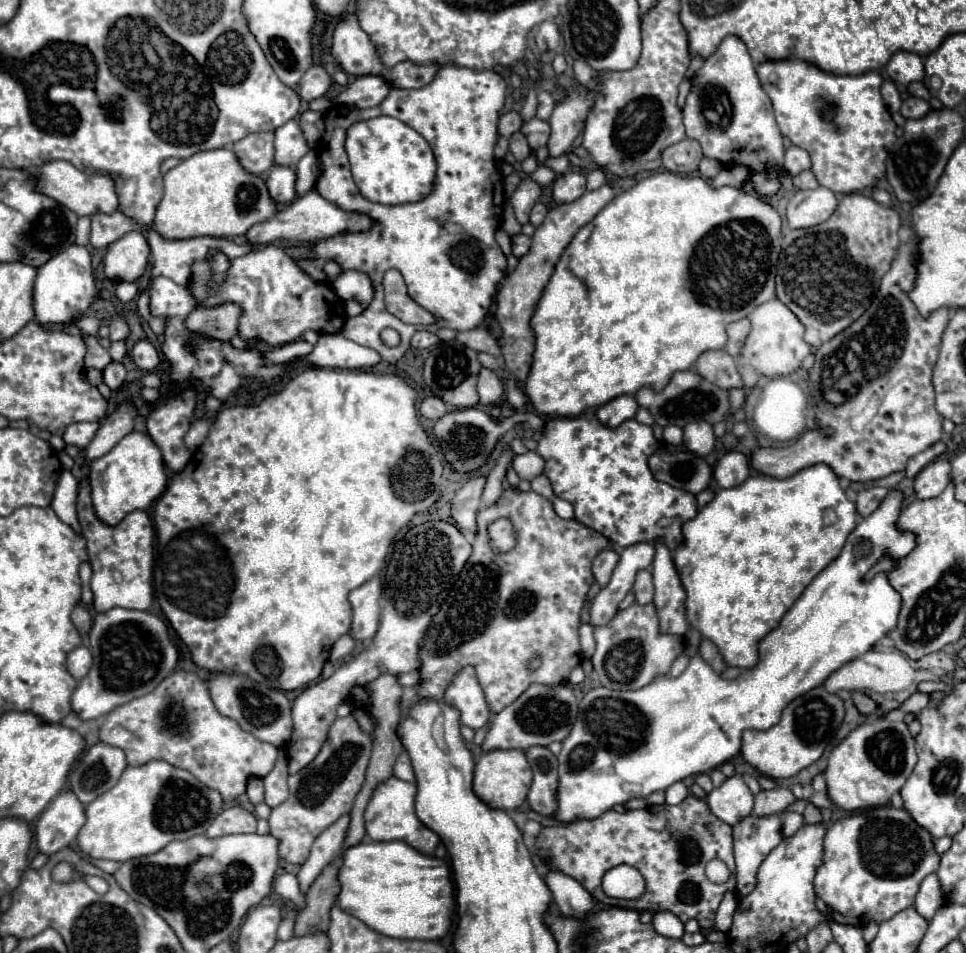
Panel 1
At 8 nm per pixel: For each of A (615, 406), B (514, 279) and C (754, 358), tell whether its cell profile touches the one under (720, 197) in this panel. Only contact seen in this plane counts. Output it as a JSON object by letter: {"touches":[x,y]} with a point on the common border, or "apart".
{"A":{"touches":[613,398]},"B":{"touches":[547,283]},"C":{"touches":[759,305]}}

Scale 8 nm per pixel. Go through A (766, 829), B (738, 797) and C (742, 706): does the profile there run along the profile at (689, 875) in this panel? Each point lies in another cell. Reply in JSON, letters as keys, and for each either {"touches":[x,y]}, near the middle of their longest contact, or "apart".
{"A":{"touches":[734,859]},"B":{"touches":[716,815]},"C":{"touches":[592,819]}}

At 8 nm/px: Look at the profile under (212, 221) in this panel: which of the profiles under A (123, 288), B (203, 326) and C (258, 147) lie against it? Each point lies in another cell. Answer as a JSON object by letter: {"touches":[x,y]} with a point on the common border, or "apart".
{"A":"apart","B":"apart","C":{"touches":[241,164]}}

